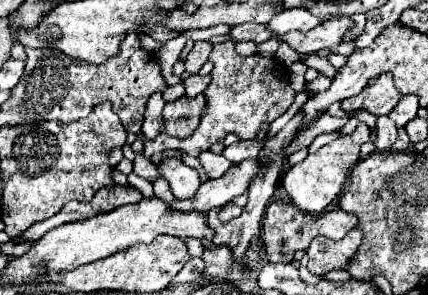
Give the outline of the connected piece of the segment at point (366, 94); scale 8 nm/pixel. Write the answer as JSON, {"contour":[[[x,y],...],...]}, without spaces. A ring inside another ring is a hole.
{"contour":[[[385,72],[377,78],[375,84],[365,86],[357,96],[343,100],[341,108],[345,112],[365,108],[375,116],[383,116],[383,114],[389,114],[393,110],[393,106],[399,102],[399,98],[401,98],[401,94],[393,84],[391,74]]]}

